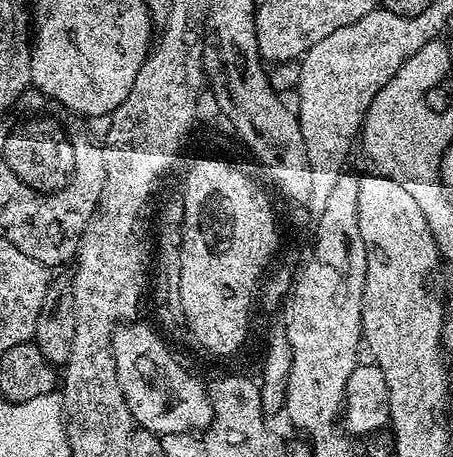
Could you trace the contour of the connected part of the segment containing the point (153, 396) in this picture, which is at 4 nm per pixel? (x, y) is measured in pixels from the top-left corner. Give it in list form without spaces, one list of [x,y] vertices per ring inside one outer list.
[[[122,323],[113,333],[111,349],[119,386],[127,398],[134,425],[160,437],[185,432],[193,434],[208,428],[213,421],[213,408],[209,405],[206,385],[201,385],[169,353],[168,346],[147,325],[137,323]]]

